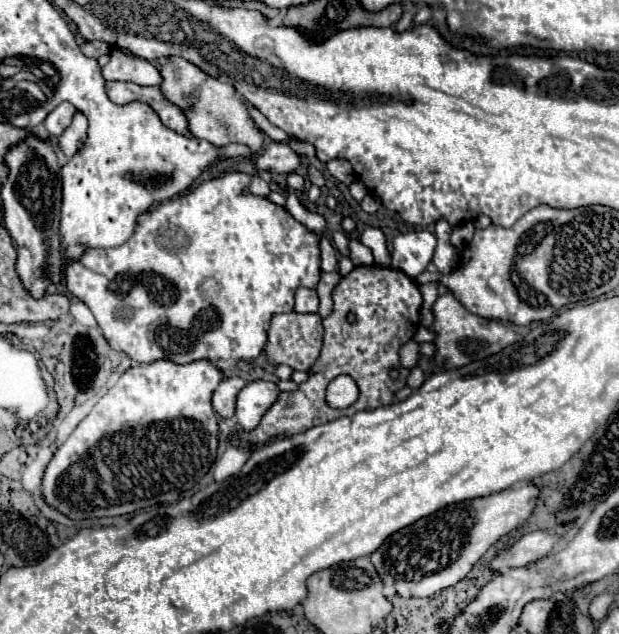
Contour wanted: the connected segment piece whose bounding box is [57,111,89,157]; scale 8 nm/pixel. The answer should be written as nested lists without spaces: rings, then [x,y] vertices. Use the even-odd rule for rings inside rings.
[[[77,111],[75,115],[73,115],[73,121],[71,121],[71,125],[63,131],[63,135],[57,139],[57,145],[59,145],[59,149],[63,151],[63,155],[67,155],[67,157],[73,157],[77,151],[79,151],[79,147],[85,143],[85,139],[87,139],[87,129],[89,129],[89,123],[87,123],[87,119],[85,119],[85,115],[81,115],[81,111]]]

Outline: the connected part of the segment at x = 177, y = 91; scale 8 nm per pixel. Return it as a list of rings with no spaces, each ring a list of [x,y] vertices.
[[[169,57],[167,63],[161,61],[159,69],[163,81],[159,85],[165,99],[173,105],[177,105],[185,117],[191,135],[205,139],[213,145],[229,145],[229,143],[243,143],[253,153],[259,153],[263,147],[263,133],[255,125],[255,121],[249,115],[249,103],[241,99],[233,85],[221,83],[201,71],[197,65],[181,59],[181,57]]]

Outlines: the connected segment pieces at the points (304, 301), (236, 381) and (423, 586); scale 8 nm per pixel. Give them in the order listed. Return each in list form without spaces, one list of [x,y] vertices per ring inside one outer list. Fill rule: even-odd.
[[[299,287],[295,293],[295,311],[297,313],[317,313],[319,309],[319,299],[315,289]]]
[[[231,377],[231,379],[223,379],[219,383],[219,387],[213,393],[213,409],[217,415],[221,417],[233,417],[235,413],[235,399],[237,393],[247,385],[245,379],[241,377]]]
[[[521,483],[501,493],[449,505],[429,517],[423,517],[393,535],[371,553],[371,563],[385,585],[391,585],[401,597],[429,597],[445,587],[459,583],[479,557],[503,535],[525,523],[537,503],[539,489]]]

